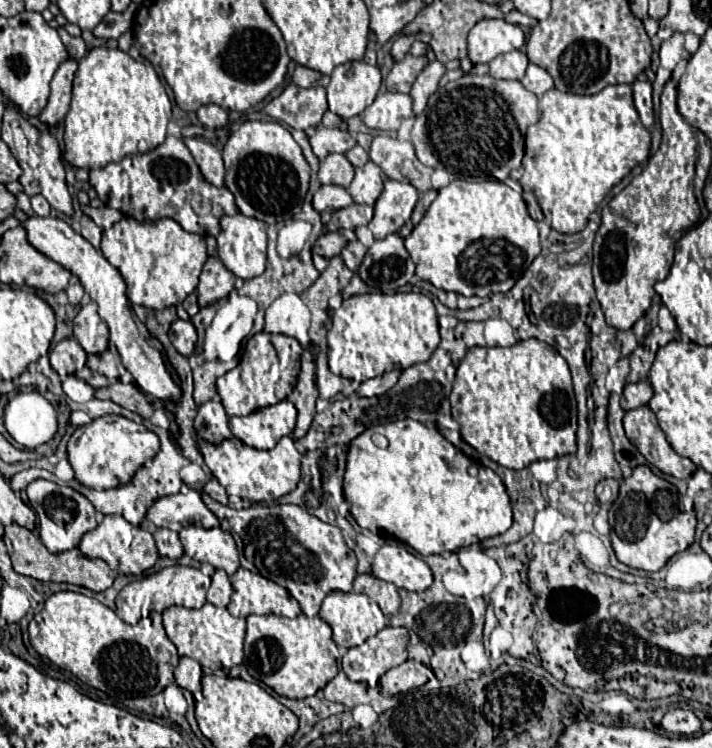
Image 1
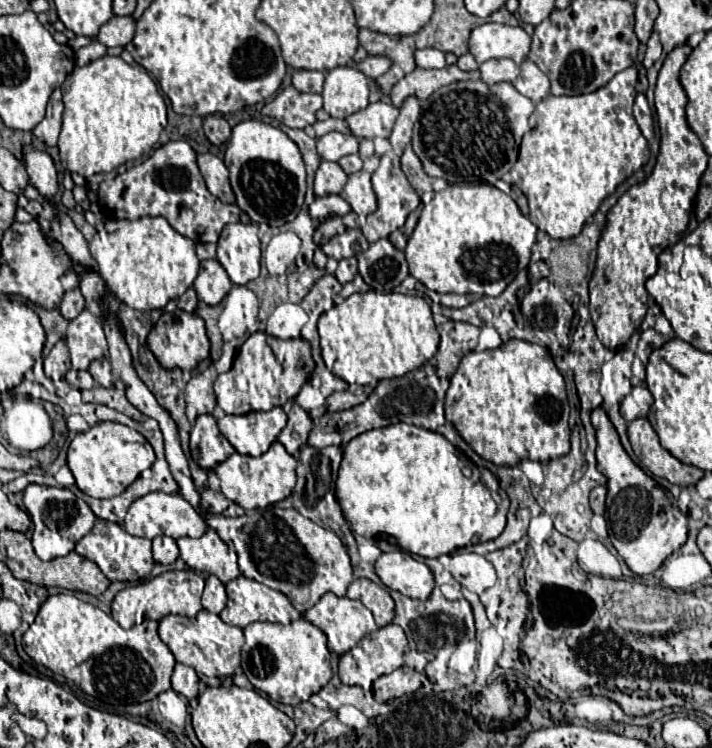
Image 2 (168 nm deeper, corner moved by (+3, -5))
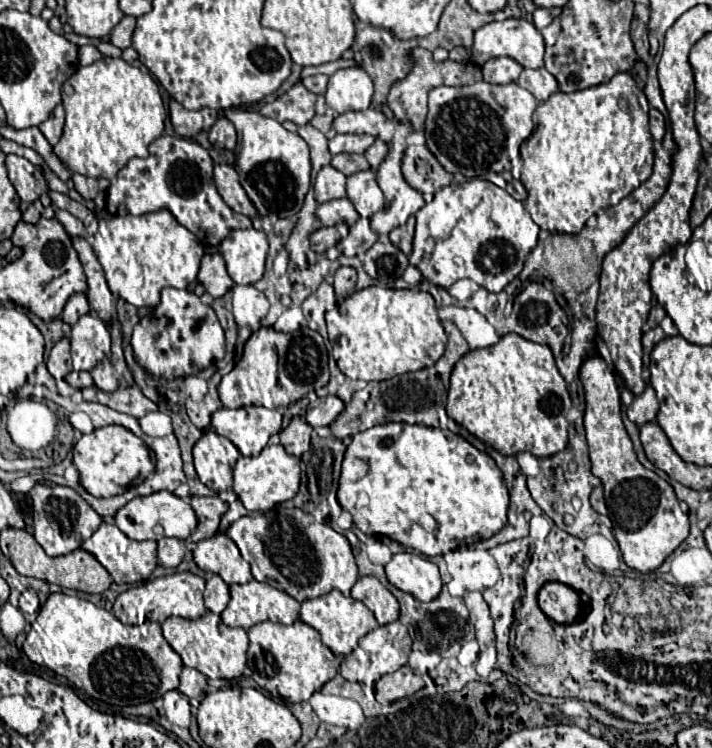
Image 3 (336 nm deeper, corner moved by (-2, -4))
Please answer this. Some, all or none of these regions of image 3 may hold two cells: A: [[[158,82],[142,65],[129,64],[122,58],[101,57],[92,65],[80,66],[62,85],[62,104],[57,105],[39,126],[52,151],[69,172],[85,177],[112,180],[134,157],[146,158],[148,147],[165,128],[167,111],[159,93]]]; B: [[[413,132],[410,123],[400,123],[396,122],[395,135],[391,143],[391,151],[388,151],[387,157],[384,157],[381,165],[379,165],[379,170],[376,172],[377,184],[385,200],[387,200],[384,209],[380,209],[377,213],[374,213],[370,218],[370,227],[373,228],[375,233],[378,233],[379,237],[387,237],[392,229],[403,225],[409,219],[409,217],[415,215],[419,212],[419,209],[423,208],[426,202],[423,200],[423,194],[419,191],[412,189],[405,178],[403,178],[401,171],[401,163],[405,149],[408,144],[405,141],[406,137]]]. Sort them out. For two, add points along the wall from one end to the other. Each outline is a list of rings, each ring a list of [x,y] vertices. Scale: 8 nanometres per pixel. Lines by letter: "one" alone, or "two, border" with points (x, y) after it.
A: two, border (62, 104), (64, 110), (63, 126), (58, 141), (52, 146)
B: one

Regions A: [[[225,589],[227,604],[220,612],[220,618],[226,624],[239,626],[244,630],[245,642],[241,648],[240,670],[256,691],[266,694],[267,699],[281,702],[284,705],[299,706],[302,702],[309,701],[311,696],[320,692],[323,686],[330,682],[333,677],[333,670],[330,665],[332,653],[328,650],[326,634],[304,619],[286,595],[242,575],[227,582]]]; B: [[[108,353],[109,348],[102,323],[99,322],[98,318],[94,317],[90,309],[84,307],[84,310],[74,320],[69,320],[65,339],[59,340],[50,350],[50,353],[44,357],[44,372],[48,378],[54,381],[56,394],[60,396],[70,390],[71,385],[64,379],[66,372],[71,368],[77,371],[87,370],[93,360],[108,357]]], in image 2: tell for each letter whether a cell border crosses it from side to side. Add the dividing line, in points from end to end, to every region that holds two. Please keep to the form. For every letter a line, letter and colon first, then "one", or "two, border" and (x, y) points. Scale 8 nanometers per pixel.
A: two, border (301, 616), (285, 624), (264, 620), (251, 621), (242, 628)
B: two, border (65, 339), (69, 353), (71, 367)

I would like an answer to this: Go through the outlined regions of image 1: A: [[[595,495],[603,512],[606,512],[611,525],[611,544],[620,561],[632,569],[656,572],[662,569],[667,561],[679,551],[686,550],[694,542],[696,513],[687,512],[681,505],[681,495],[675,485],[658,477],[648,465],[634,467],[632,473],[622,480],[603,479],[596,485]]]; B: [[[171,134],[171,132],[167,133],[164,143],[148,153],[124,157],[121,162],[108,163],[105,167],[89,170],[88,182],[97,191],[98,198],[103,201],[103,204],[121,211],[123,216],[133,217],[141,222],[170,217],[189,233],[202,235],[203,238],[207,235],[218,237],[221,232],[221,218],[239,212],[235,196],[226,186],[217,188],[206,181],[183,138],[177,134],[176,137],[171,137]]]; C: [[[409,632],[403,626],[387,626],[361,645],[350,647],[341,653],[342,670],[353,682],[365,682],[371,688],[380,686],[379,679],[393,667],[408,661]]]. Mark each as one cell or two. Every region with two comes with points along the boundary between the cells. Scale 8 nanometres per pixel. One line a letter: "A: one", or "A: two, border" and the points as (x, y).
A: two, border (620, 480), (617, 495), (606, 512)
B: one
C: one

